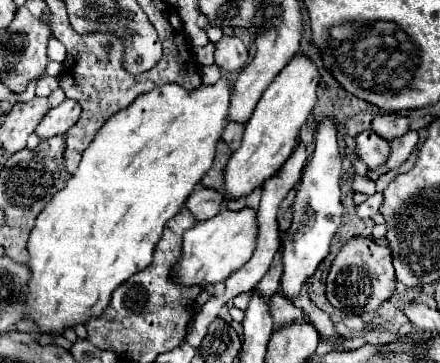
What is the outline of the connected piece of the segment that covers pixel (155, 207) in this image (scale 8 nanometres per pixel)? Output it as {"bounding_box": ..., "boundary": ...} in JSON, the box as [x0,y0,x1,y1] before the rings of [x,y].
{"bounding_box":[25,79,231,335],"boundary":[[[219,79],[215,85],[201,85],[199,89],[183,89],[181,85],[163,85],[159,89],[153,89],[151,93],[143,93],[139,95],[139,99],[135,99],[129,107],[121,109],[119,113],[115,113],[111,119],[105,121],[105,125],[99,129],[99,133],[95,135],[95,139],[91,141],[91,145],[87,147],[87,151],[83,153],[83,159],[77,167],[77,171],[71,175],[71,179],[65,183],[63,191],[59,191],[47,205],[45,209],[39,213],[29,241],[27,241],[27,251],[29,251],[29,261],[25,263],[27,269],[31,271],[31,277],[27,281],[29,287],[29,295],[25,297],[25,305],[27,305],[27,317],[29,321],[35,323],[39,335],[63,335],[65,329],[73,329],[75,325],[85,325],[91,317],[99,317],[111,299],[111,293],[123,283],[127,281],[131,275],[143,271],[153,257],[153,249],[163,233],[165,223],[175,217],[181,207],[185,205],[185,199],[189,197],[189,193],[195,189],[195,185],[201,181],[201,177],[211,169],[213,159],[215,159],[215,145],[221,139],[221,133],[227,125],[227,109],[229,109],[229,95],[231,95],[231,85],[225,79]]]}

